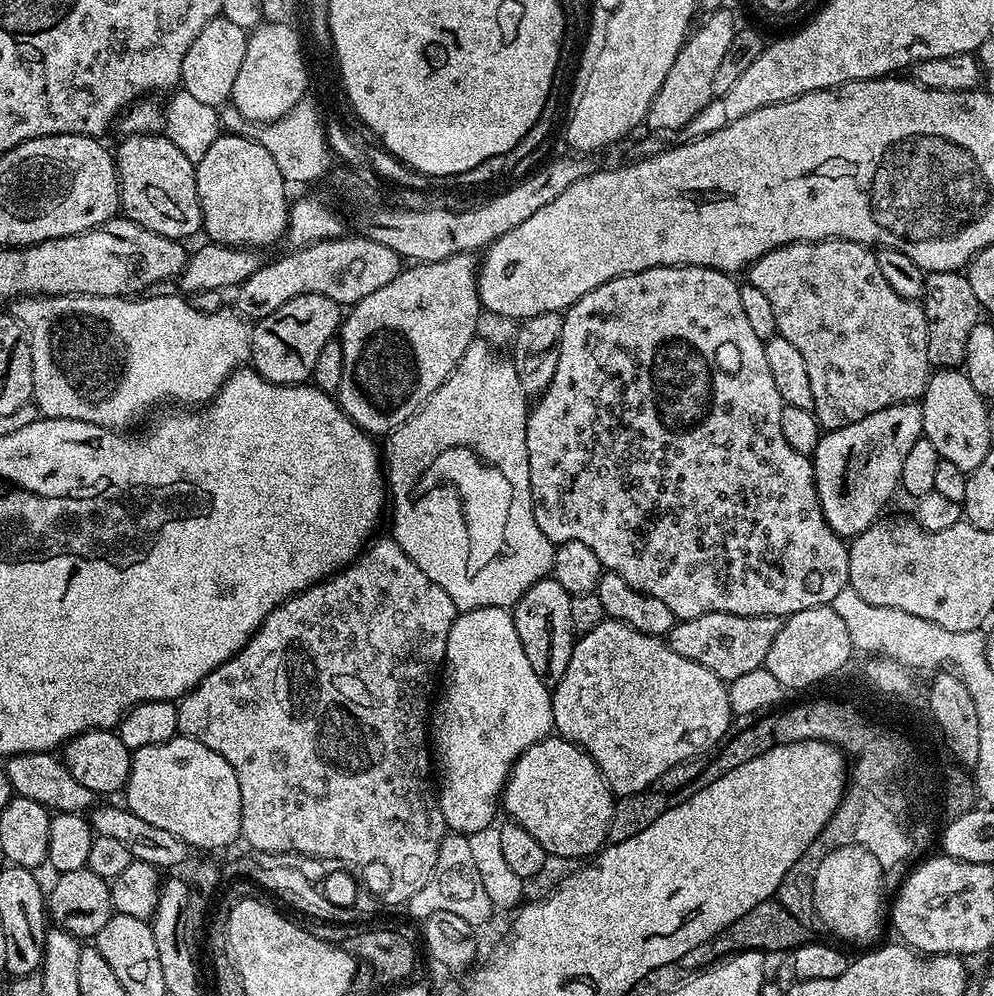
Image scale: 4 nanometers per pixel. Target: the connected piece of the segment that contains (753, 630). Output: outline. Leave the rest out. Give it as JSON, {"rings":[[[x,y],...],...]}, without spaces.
{"rings":[[[711,612],[698,618],[677,620],[666,637],[666,643],[674,654],[706,666],[722,681],[739,678],[749,670],[764,667],[764,659],[775,635],[778,634],[782,620],[779,616],[743,616],[742,614],[722,614]]]}

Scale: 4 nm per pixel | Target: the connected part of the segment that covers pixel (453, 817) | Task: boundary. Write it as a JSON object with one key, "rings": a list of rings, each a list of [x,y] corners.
{"rings":[[[475,608],[469,612],[460,612],[457,615],[454,626],[450,626],[450,638],[446,638],[446,654],[444,655],[444,666],[442,669],[442,688],[444,684],[444,693],[439,693],[438,699],[434,704],[434,711],[430,716],[430,740],[434,745],[434,752],[440,755],[440,760],[444,765],[439,765],[438,768],[438,799],[440,802],[440,809],[442,810],[442,818],[444,819],[445,829],[451,830],[453,833],[460,833],[463,836],[472,836],[476,831],[480,831],[483,828],[493,827],[494,819],[496,816],[496,808],[498,812],[498,805],[502,800],[502,793],[504,790],[504,784],[508,780],[508,773],[512,771],[512,766],[515,764],[516,759],[519,758],[530,746],[534,746],[540,740],[543,740],[545,736],[549,735],[553,731],[554,725],[552,723],[552,694],[549,685],[546,685],[540,681],[538,674],[534,674],[534,666],[530,666],[530,658],[526,658],[526,650],[522,650],[522,642],[518,642],[518,630],[514,630],[514,618],[511,611],[506,608]]]}

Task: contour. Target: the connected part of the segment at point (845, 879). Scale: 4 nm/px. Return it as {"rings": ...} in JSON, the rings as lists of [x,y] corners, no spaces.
{"rings":[[[863,842],[840,846],[828,852],[826,858],[820,860],[813,882],[813,903],[819,923],[824,924],[834,935],[844,940],[864,942],[874,939],[882,928],[883,920],[884,923],[886,920],[888,908],[886,876],[889,870],[888,865],[884,864],[872,848]]]}

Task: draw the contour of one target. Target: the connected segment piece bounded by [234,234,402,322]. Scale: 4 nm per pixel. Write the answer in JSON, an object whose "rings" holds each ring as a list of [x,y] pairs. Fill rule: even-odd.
{"rings":[[[345,234],[334,240],[313,242],[305,248],[288,250],[281,260],[261,263],[258,271],[239,285],[234,308],[241,316],[255,322],[266,318],[266,314],[274,314],[278,306],[302,294],[322,294],[335,304],[351,306],[366,298],[366,294],[374,294],[374,290],[386,286],[386,282],[393,280],[401,271],[402,257],[390,250],[390,246],[374,242],[367,234]]]}

